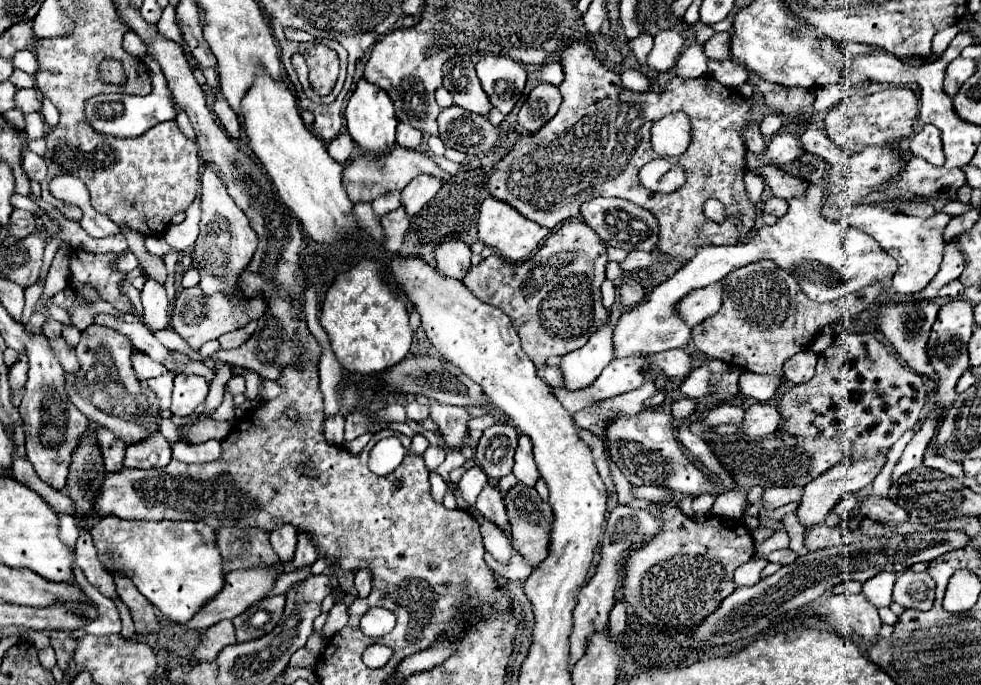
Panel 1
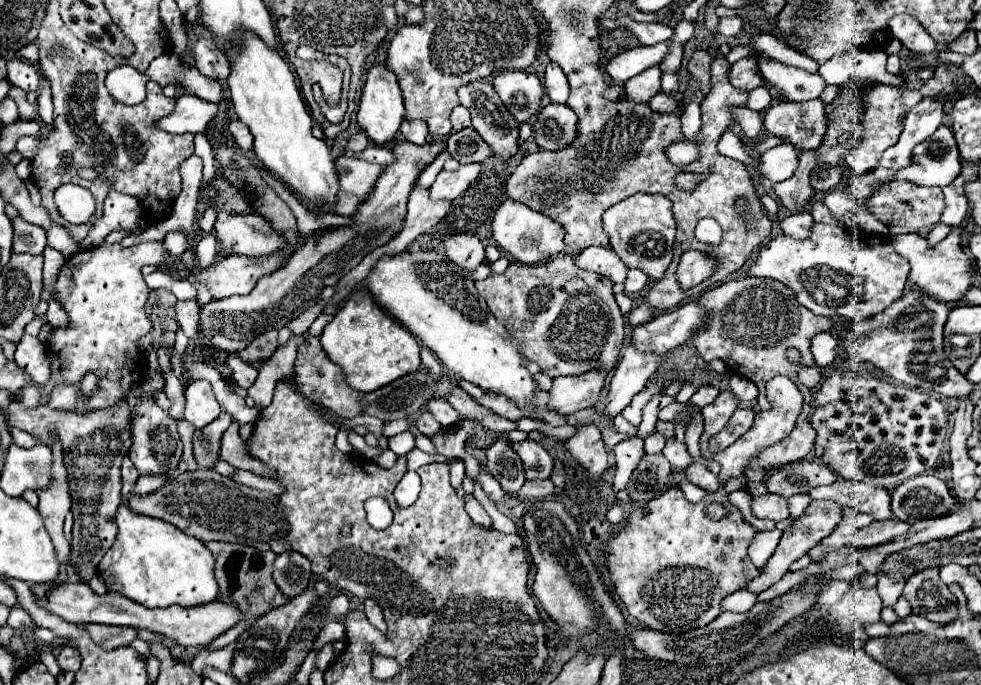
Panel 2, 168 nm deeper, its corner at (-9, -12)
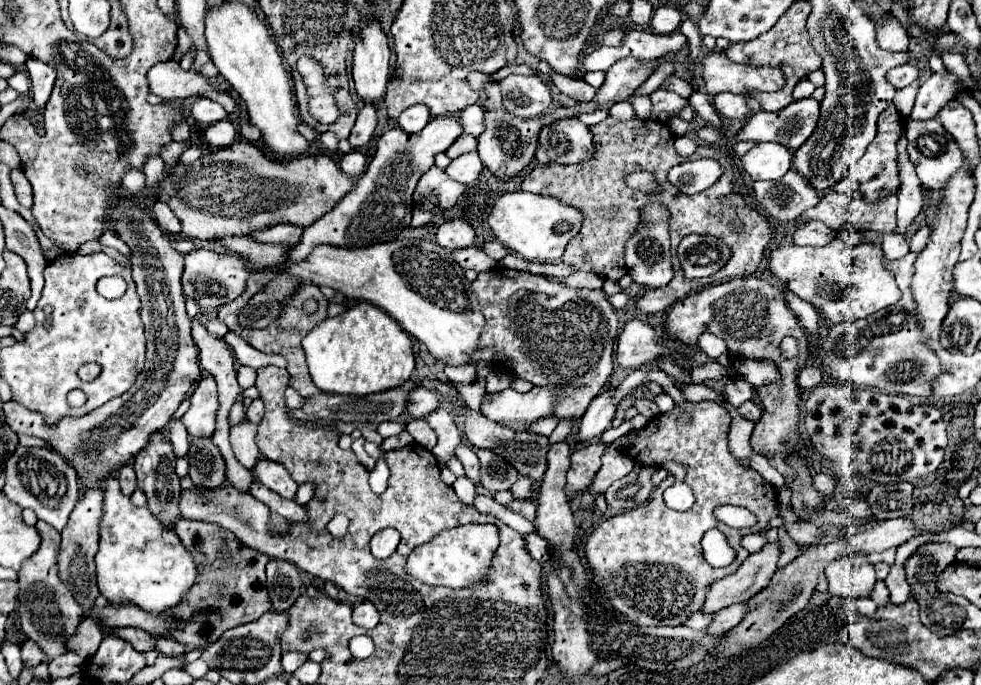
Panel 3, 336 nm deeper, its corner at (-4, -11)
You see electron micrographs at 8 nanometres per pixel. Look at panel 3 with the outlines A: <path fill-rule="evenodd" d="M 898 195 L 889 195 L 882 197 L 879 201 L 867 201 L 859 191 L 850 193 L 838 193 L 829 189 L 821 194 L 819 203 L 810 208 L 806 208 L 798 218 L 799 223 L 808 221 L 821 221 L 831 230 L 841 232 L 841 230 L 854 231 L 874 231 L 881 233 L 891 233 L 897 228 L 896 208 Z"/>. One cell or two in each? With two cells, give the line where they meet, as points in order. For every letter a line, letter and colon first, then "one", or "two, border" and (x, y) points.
A: one

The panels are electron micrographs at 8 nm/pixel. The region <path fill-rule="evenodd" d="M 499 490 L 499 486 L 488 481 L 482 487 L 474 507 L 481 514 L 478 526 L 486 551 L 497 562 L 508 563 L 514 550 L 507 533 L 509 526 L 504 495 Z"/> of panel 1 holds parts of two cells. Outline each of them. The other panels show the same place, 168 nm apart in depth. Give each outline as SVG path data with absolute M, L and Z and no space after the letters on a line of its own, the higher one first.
M488 481L488 483L482 487L482 491L479 493L474 507L482 516L491 519L501 530L507 532L509 528L508 516L504 503L504 495L502 495L499 490L499 486Z
M481 515L478 526L483 546L499 563L508 563L514 553L509 533L504 532L495 522Z

